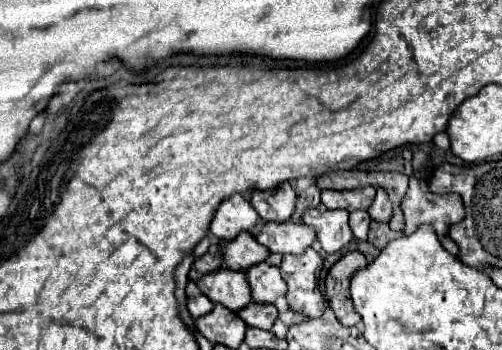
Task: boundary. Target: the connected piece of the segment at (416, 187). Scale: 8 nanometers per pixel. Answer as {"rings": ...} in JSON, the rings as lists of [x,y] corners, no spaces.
{"rings":[[[410,177],[410,187],[402,201],[402,211],[404,211],[404,231],[400,231],[400,233],[412,233],[420,223],[428,223],[436,229],[438,235],[446,235],[450,225],[464,219],[464,205],[462,205],[462,199],[458,193],[434,195],[432,191],[428,191],[426,181],[420,181],[416,177]]]}

